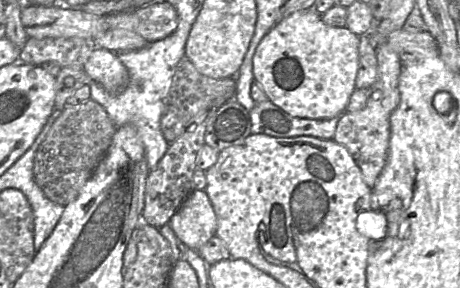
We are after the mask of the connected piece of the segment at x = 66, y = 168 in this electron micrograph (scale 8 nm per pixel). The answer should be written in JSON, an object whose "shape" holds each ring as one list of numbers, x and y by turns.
{"shape":[[93,100,65,107,34,157,34,180,45,196,62,206,74,201,106,154,116,130,106,110]]}

